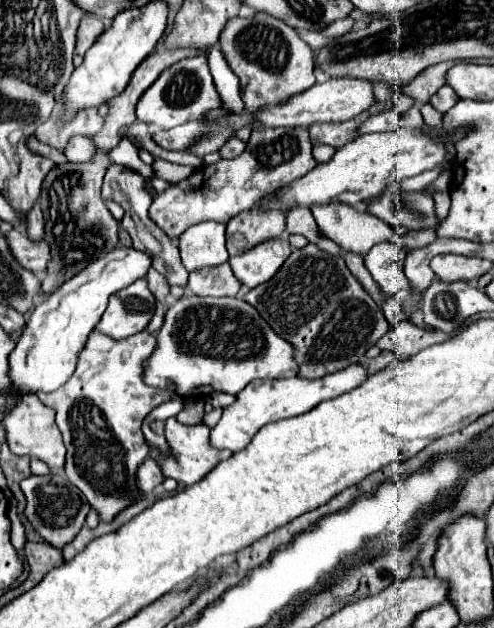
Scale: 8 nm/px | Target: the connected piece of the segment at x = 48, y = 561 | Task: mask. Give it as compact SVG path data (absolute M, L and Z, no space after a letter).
M28 541L24 547L24 557L30 565L30 575L20 585L20 593L26 593L34 585L38 585L50 569L62 565L62 553L56 551L52 545L46 545L44 541Z

